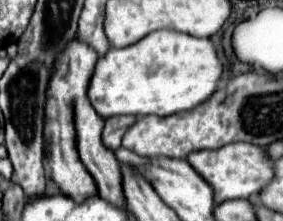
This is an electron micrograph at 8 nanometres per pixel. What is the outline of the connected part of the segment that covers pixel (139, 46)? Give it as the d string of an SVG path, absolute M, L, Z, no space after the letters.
M157 30L133 46L123 50L111 48L103 58L99 58L87 94L93 108L103 118L117 114L171 116L209 100L217 90L221 76L223 62L209 38Z

